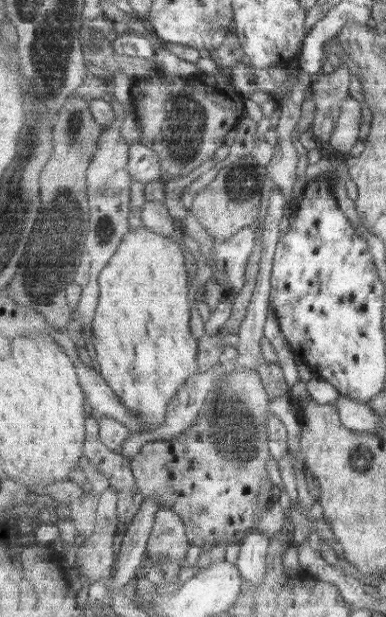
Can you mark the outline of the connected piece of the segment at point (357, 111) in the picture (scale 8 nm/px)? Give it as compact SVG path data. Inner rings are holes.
M349 96L347 103L343 103L343 113L331 145L341 151L355 149L361 139L361 128L363 129L363 103Z

